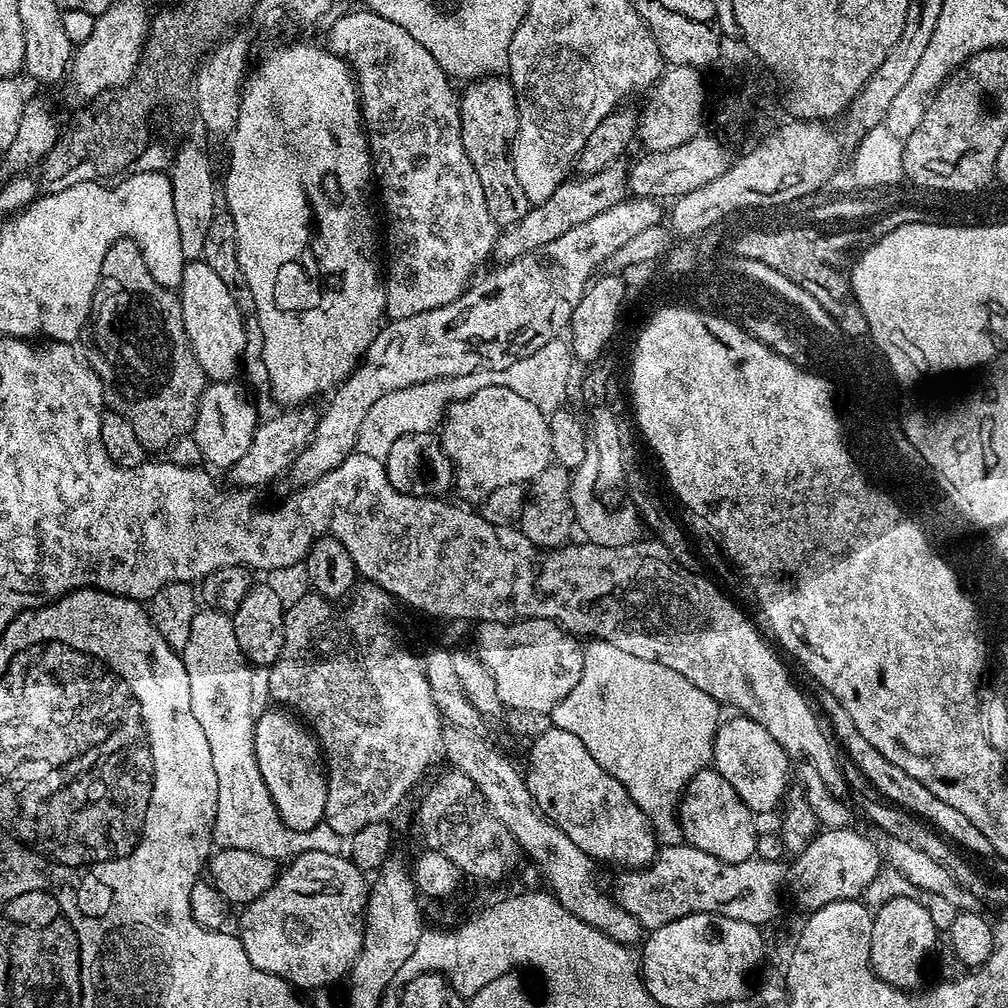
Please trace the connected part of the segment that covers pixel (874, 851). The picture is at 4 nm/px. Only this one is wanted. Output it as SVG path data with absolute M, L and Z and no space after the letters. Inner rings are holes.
M855 827L824 828L795 857L788 872L788 888L796 904L808 912L816 912L830 902L863 897L866 886L882 869L882 852L868 836L855 832Z

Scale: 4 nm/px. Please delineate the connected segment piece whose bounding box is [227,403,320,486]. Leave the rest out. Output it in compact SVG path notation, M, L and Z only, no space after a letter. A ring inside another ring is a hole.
M311 403L289 407L274 418L265 420L255 425L252 441L246 449L246 454L237 456L236 461L227 469L228 476L236 486L252 486L248 484L264 484L275 476L280 476L291 469L292 464L302 454L310 442L320 420L320 412L312 409Z

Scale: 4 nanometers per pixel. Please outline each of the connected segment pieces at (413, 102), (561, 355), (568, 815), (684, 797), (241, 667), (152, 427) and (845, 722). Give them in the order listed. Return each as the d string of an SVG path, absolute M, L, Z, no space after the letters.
M359 11L348 12L345 16L338 17L329 26L326 47L328 51L347 62L356 81L356 91L360 94L360 115L364 130L368 133L368 147L372 150L372 174L375 187L376 184L380 187L380 204L384 207L384 224L388 227L388 252L392 255L388 260L388 272L386 268L386 304L391 311L393 308L396 316L406 316L421 307L420 300L447 302L456 299L465 288L469 287L470 281L477 275L475 272L479 270L480 263L487 256L493 255L498 226L494 222L494 218L490 218L490 210L486 210L486 194L482 194L482 182L478 182L478 174L474 174L474 166L470 166L470 158L466 158L466 150L462 146L460 101L457 89L452 89L453 81L448 73L442 70L442 66L438 66L434 54L430 54L430 50L426 50L426 46L422 46L422 42L416 41L411 34L406 34L406 30L402 30L402 26L397 26L394 22L390 22L390 18L382 18L373 12Z
M557 338L546 342L542 350L530 354L530 358L518 358L514 366L506 366L506 370L494 370L493 372L475 372L465 376L455 376L445 380L431 380L430 382L418 382L418 386L406 386L406 390L390 390L370 406L366 413L366 419L358 429L358 442L356 451L362 454L370 454L370 458L384 460L386 454L390 454L390 446L398 442L406 434L418 434L419 432L432 432L443 421L448 405L456 400L470 398L478 390L486 386L506 386L506 390L514 390L526 402L538 406L538 410L545 414L551 414L563 409L568 403L568 379L572 376L572 346L567 339Z
M550 727L536 739L531 741L532 749L528 752L528 769L523 769L524 785L528 787L532 795L532 803L539 808L541 814L552 824L557 824L582 850L593 860L601 862L605 860L608 864L620 864L621 869L643 868L656 856L658 851L658 841L656 839L656 829L649 824L646 814L638 810L638 802L626 794L626 786L614 778L614 774L606 774L598 762L594 762L590 750L582 746L579 738L574 738L574 734L569 734L567 730L558 730Z
M715 767L698 770L694 778L682 790L678 819L681 837L690 846L714 854L722 862L742 862L753 859L757 834L752 811L744 805L742 798L734 794L734 786L722 778Z
M211 610L197 611L194 623L190 626L190 642L186 642L182 655L186 674L190 678L190 707L194 710L194 718L206 733L206 743L210 745L210 758L214 758L214 775L218 777L218 810L212 831L215 843L220 848L303 849L305 833L295 832L282 822L274 806L274 798L270 798L270 790L266 790L266 782L262 782L262 770L258 770L258 762L254 754L256 716L254 711L252 712L254 668L242 654L238 646L238 638L234 638L231 615Z
M119 240L106 250L106 258L102 258L94 304L90 320L93 325L96 323L96 357L91 357L90 363L102 382L105 405L130 422L145 453L163 453L179 436L191 433L206 387L204 371L198 366L182 322L180 297L173 289L154 282L154 274L150 274L150 266L146 266L146 258L142 258L142 250L135 242Z
M820 688L817 693L815 703L818 708L818 703L820 703L819 711L823 713L826 720L826 715L828 715L827 723L830 725L830 732L835 743L839 747L840 744L844 747L844 752L852 759L853 766L881 792L879 795L888 804L903 808L927 822L940 836L947 838L953 845L959 846L965 853L977 852L978 855L984 856L992 852L986 834L982 834L982 830L978 830L976 820L971 815L954 810L954 806L946 806L946 802L942 802L942 798L938 798L938 794L926 790L926 786L922 786L922 782L918 782L918 778L910 778L910 774L906 774L906 770L901 770L899 766L894 766L894 762L890 762L890 758L878 754L878 750L874 750L874 745L863 734L858 734L858 726L854 726L850 713L843 708L842 702L838 702L838 698L834 698L834 694L830 694L830 690Z

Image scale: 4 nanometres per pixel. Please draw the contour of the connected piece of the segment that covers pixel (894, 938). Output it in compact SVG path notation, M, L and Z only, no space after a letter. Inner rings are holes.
M916 896L893 898L890 902L875 909L872 918L872 937L870 954L872 971L890 986L905 990L916 990L921 987L920 979L924 976L924 963L936 944L938 933L934 922L930 922L927 903Z

